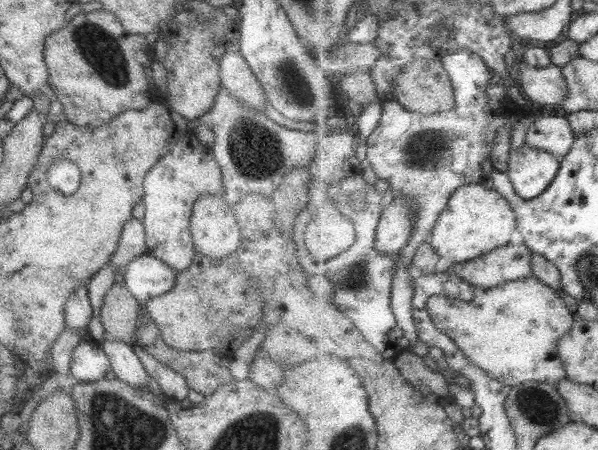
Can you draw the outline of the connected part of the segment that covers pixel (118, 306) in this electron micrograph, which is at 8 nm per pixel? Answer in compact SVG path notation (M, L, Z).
M114 282L107 289L98 312L104 328L104 340L118 340L131 345L130 337L135 336L134 325L141 308L123 284Z

